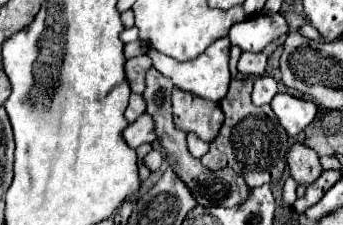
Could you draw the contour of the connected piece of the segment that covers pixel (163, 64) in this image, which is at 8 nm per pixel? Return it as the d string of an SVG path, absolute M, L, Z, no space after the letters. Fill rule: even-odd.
M226 37L222 39L216 39L202 55L198 55L194 61L186 61L186 63L180 63L172 57L166 57L158 51L152 51L148 49L146 53L150 59L152 59L152 67L158 69L162 75L170 77L172 83L182 89L182 91L188 91L188 93L194 93L202 99L210 99L210 101L220 101L224 99L224 95L228 93L228 85L230 85L230 71L228 71L228 57L230 57L230 41Z

